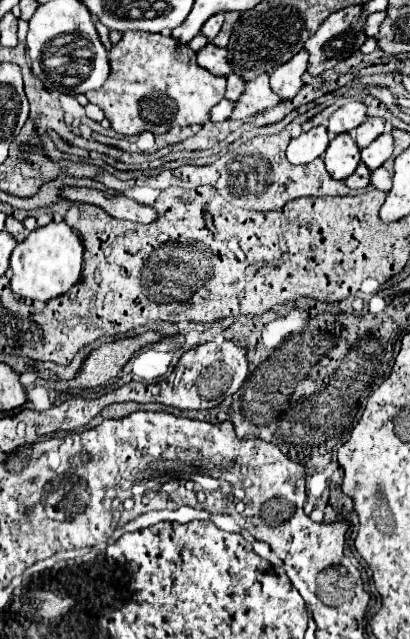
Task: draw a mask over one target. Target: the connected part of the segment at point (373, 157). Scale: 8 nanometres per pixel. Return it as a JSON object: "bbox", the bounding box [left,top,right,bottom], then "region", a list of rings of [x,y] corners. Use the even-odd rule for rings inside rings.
{"bbox":[360,134,394,170],"region":[[[382,134],[370,146],[360,150],[360,158],[368,170],[376,170],[392,156],[392,150],[394,150],[392,134]]]}

